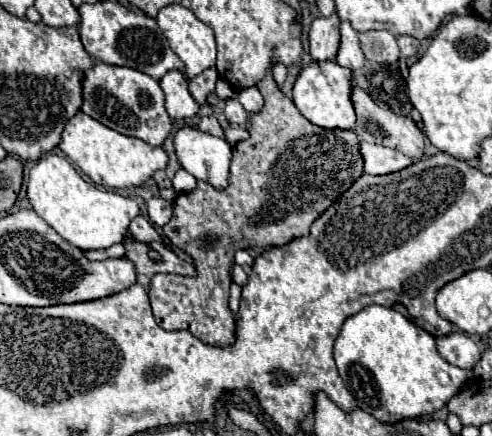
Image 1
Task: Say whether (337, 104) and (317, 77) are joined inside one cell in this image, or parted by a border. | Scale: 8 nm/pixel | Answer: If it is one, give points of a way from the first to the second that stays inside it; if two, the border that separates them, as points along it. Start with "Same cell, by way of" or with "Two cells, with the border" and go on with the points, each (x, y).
Same cell, by way of (326, 93)

